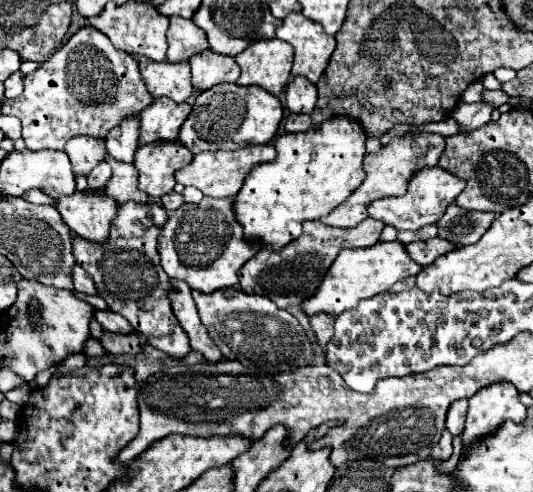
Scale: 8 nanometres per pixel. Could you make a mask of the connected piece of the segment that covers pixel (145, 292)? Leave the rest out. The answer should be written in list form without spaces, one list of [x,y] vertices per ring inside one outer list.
[[[127,201],[117,209],[109,241],[105,241],[105,245],[93,245],[93,241],[81,241],[81,237],[73,237],[73,255],[77,265],[81,265],[93,277],[97,295],[105,299],[107,311],[121,313],[139,333],[145,335],[149,345],[179,359],[185,357],[191,347],[187,333],[173,317],[173,309],[167,297],[171,287],[169,275],[159,265],[157,237],[165,221],[167,211],[161,209],[161,205],[141,205],[135,201]]]

